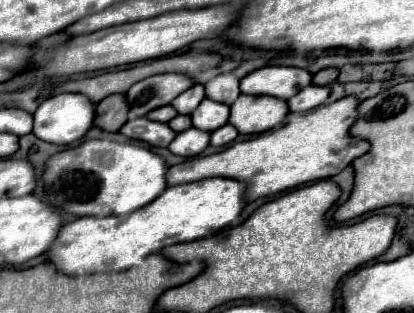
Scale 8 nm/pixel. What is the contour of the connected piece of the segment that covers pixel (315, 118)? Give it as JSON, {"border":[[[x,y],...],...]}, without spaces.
{"border":[[[343,97],[331,105],[317,107],[305,117],[293,117],[279,129],[261,133],[253,139],[233,143],[219,153],[195,157],[167,169],[167,187],[201,181],[205,177],[227,177],[245,185],[245,201],[251,203],[259,197],[269,197],[285,189],[293,189],[311,181],[327,179],[341,173],[353,159],[361,157],[369,143],[349,135],[357,111],[355,97]]]}

